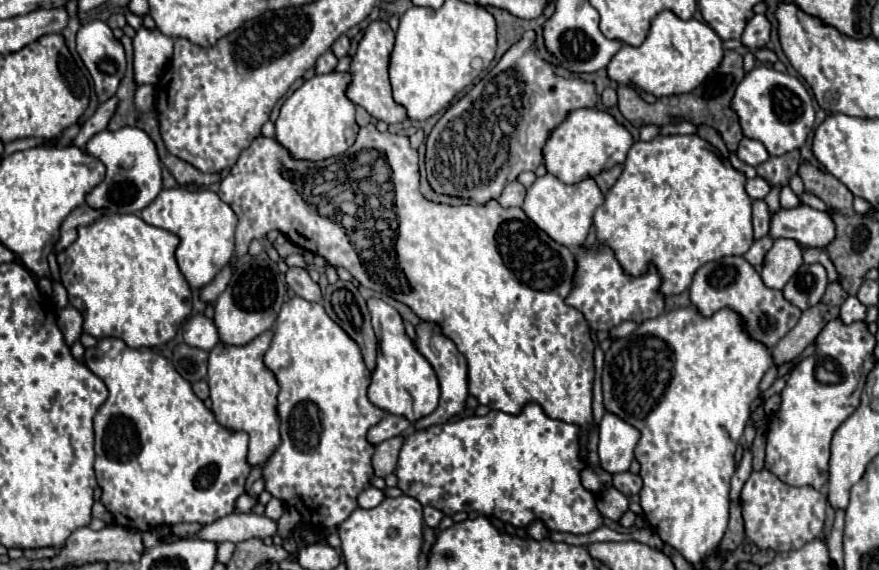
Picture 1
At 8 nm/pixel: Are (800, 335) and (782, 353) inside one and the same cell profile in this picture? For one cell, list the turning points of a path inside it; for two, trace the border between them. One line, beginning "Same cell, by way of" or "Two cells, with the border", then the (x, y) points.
Same cell, by way of (789, 342)

